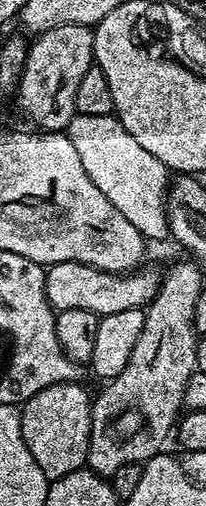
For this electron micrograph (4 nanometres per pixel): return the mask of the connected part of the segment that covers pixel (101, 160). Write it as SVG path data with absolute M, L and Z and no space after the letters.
M76 113L75 118L67 124L65 132L73 143L73 147L77 147L77 155L81 159L81 164L84 165L85 172L89 174L89 179L93 179L93 183L97 183L101 195L105 195L105 199L109 199L109 203L113 203L113 207L117 207L117 211L121 211L121 215L125 215L125 219L129 219L129 223L133 223L133 227L137 227L137 231L141 231L141 235L146 237L148 242L168 240L169 171L165 167L165 163L161 163L161 159L149 155L149 151L145 151L145 147L141 147L141 143L137 143L137 139L133 139L133 135L129 135L129 131L125 131L125 127L114 115Z

